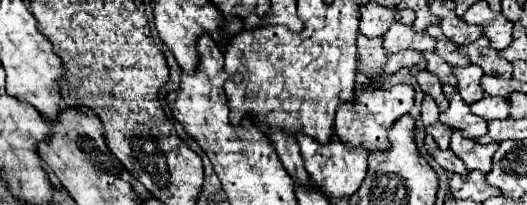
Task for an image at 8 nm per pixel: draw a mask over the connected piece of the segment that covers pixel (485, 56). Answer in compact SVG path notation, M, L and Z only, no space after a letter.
M479 37L477 41L469 45L461 45L459 53L467 55L473 65L479 65L485 75L499 75L499 77L511 77L511 63L499 57L499 51L489 47L487 37Z

